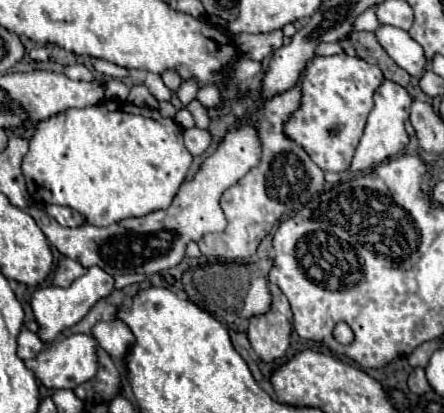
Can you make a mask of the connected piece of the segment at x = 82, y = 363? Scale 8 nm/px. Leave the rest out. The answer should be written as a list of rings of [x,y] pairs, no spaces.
[[[65,334],[63,338],[57,338],[51,346],[43,348],[37,356],[37,368],[35,376],[47,386],[47,388],[77,388],[79,384],[91,380],[97,374],[97,340],[91,334]]]

